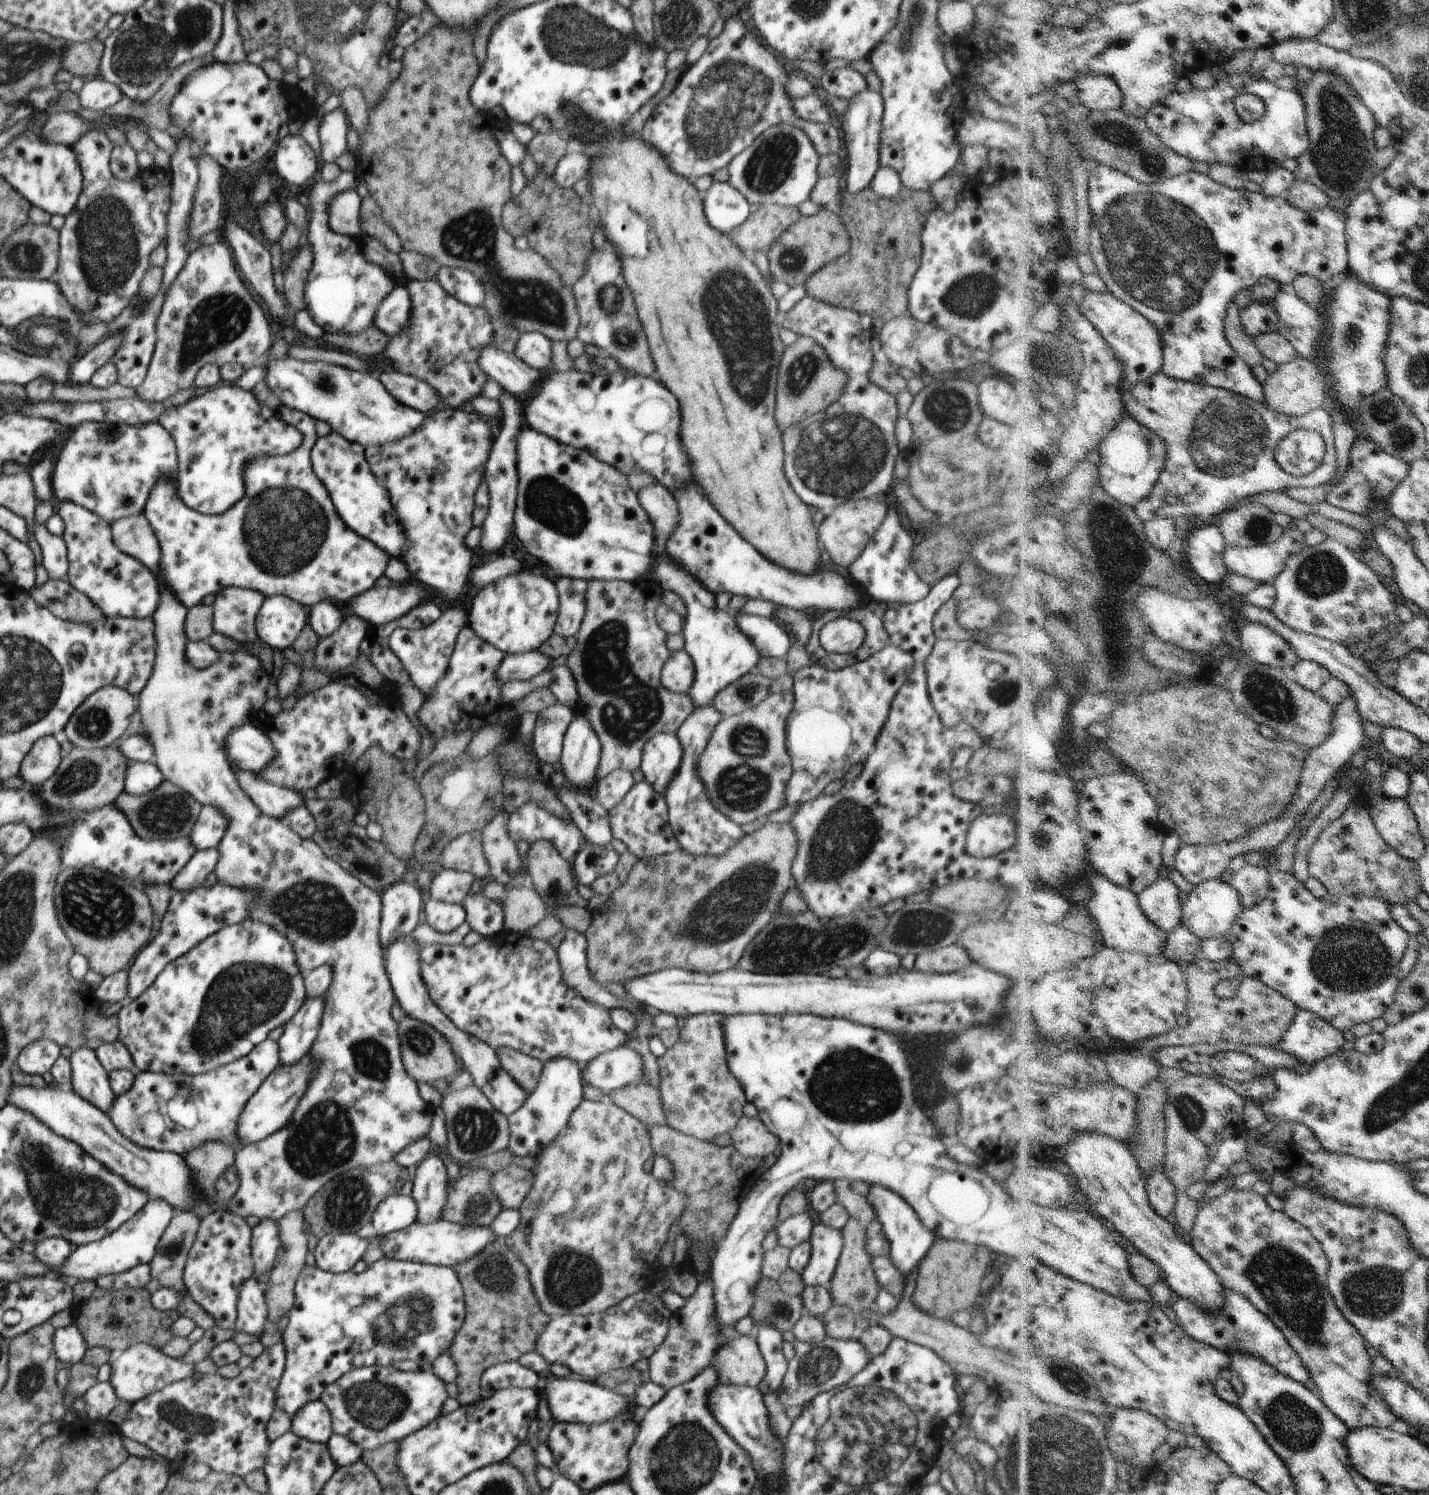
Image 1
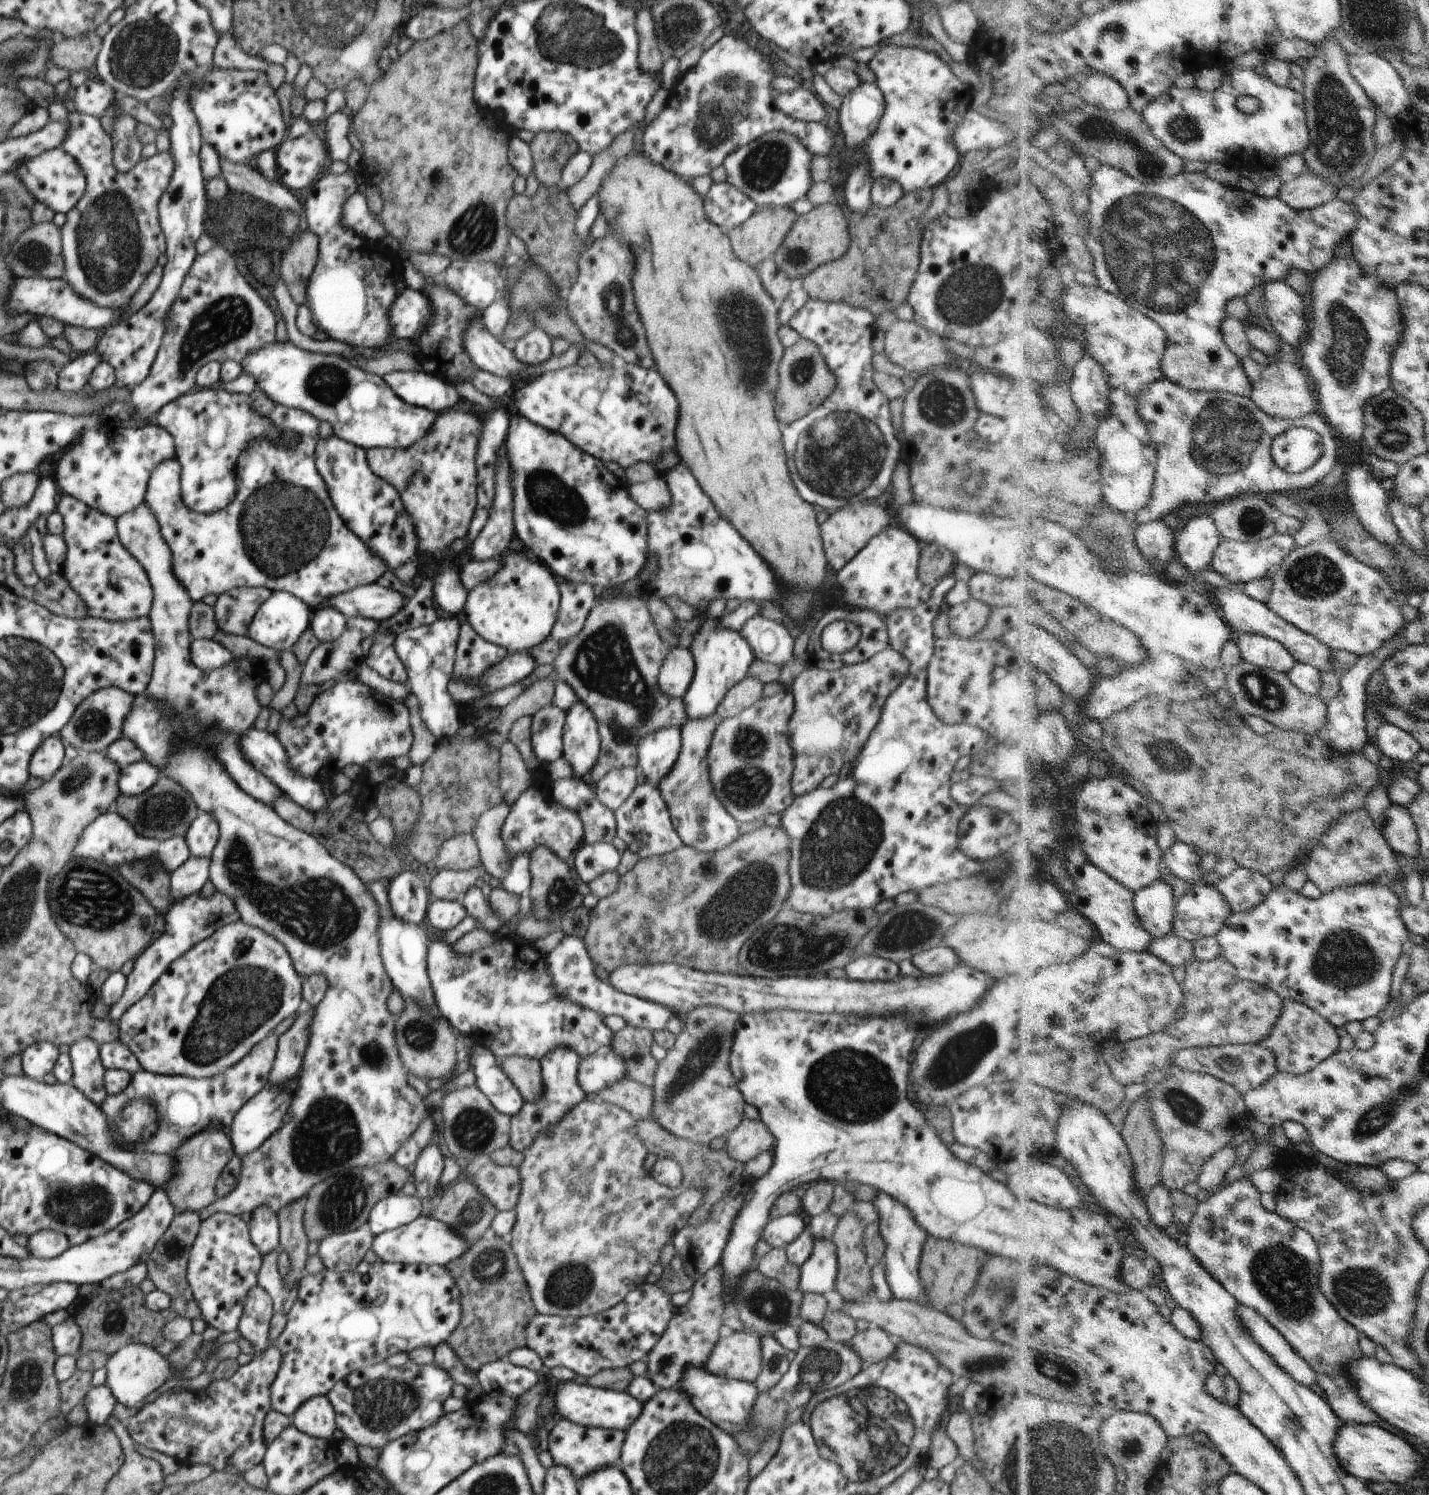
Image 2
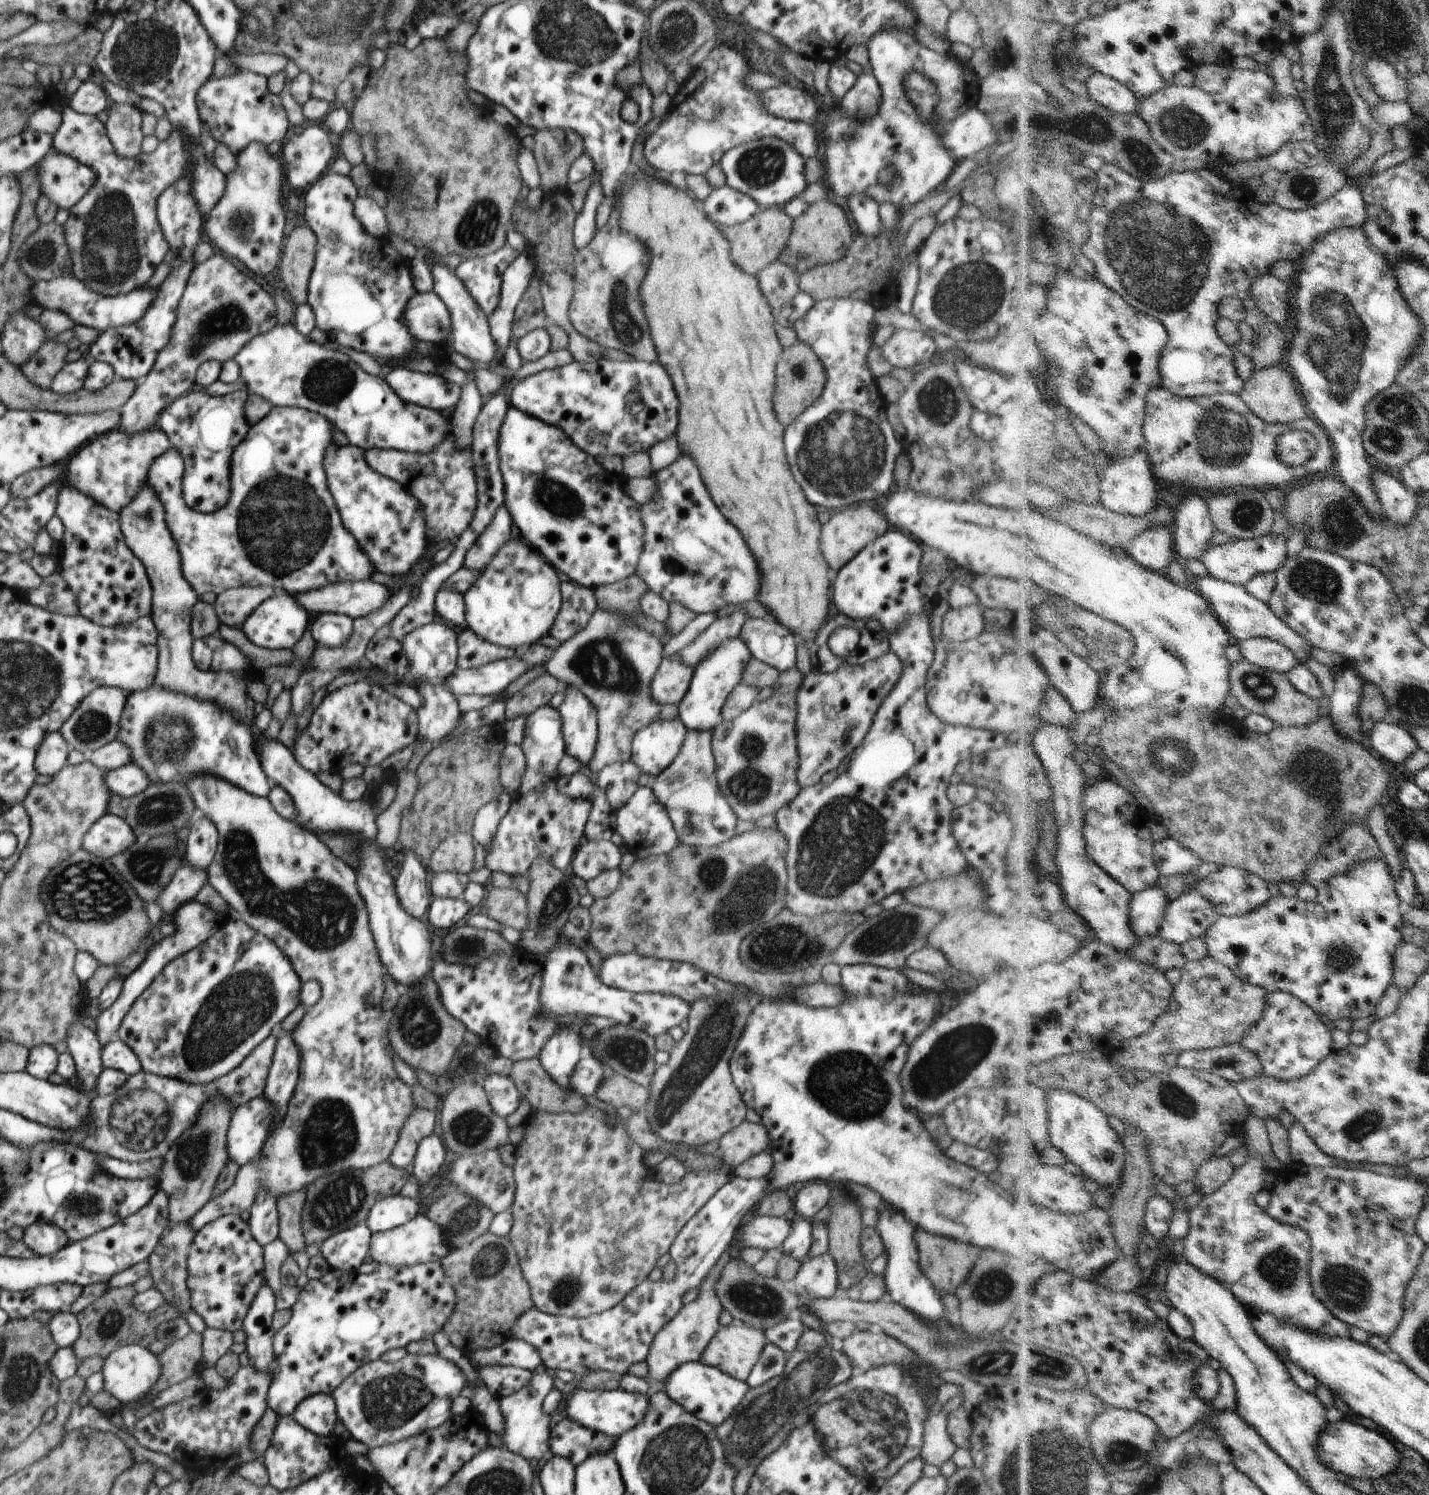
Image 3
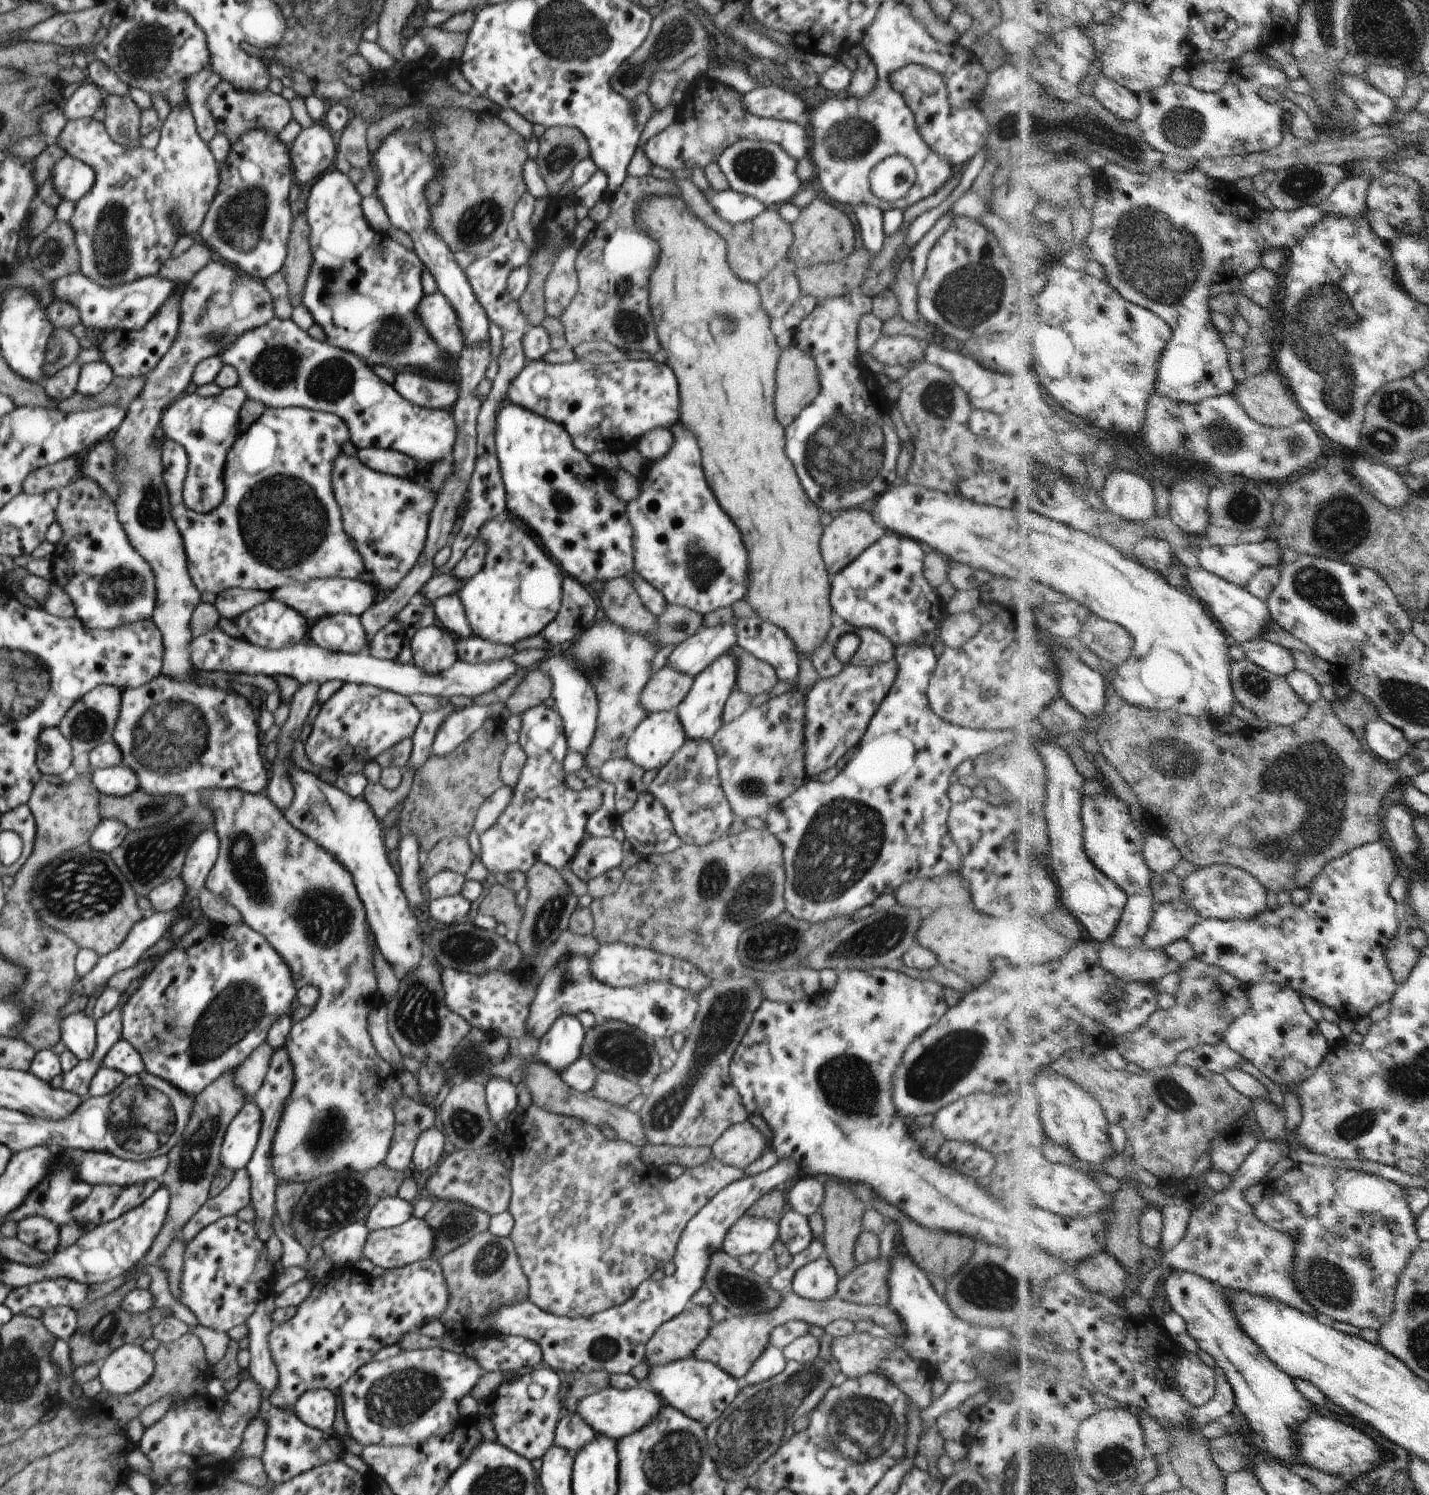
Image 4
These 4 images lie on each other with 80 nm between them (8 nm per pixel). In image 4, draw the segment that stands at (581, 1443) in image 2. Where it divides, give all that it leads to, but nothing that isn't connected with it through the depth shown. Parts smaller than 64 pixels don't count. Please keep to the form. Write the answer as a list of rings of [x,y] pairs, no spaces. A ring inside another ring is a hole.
[[[564,1413],[557,1422],[553,1444],[576,1456],[582,1447],[590,1444],[596,1437],[597,1432],[578,1413]]]

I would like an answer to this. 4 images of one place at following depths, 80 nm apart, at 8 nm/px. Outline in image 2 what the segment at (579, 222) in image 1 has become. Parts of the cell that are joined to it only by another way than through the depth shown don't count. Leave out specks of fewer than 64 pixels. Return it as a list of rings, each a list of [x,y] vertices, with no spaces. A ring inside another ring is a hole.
[[[542,183],[533,197],[514,194],[505,212],[509,234],[524,241],[527,256],[542,267],[564,293],[571,290],[572,284],[578,278],[579,256],[593,243],[590,235],[585,239],[577,235],[575,228],[578,212],[562,184],[546,186]]]

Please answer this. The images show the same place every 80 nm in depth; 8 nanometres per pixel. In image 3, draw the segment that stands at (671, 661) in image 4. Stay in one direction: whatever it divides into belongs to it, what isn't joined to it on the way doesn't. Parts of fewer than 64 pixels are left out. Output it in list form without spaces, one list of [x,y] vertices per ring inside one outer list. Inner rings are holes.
[[[740,608],[731,615],[718,617],[694,642],[677,655],[683,660],[683,663],[695,668],[711,650],[716,650],[722,642],[729,638],[738,637],[748,618],[744,609]]]

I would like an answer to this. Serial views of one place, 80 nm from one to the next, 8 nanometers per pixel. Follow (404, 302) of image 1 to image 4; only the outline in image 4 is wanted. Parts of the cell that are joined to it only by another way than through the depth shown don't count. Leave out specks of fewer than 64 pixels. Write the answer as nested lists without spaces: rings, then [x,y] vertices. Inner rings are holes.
[[[438,290],[424,295],[419,300],[416,312],[426,332],[444,351],[457,359],[464,348],[462,333],[458,328],[457,314],[444,295]]]

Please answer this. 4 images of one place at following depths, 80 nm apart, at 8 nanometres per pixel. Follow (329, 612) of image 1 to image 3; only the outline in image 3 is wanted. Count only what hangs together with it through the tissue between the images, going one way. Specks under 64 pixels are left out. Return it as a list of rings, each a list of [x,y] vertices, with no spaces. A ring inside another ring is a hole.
[[[322,613],[312,617],[308,629],[318,645],[337,647],[350,638],[353,619],[342,613]]]

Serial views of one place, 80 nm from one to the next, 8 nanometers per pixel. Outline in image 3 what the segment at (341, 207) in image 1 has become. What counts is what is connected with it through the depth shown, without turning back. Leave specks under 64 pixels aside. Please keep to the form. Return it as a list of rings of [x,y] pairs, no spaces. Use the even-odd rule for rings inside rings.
[[[368,196],[356,197],[353,202],[353,213],[370,236],[387,239],[390,232],[385,209],[380,208],[374,199]]]

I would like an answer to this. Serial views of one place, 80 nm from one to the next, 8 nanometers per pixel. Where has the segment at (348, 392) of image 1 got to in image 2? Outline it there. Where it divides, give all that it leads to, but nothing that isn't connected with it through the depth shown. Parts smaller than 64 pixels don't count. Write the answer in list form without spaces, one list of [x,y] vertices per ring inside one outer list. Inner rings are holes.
[[[274,340],[264,348],[246,356],[240,364],[243,372],[251,374],[256,379],[257,386],[276,404],[302,409],[319,421],[329,422],[334,435],[366,450],[374,447],[408,448],[426,436],[437,415],[427,408],[404,402],[393,394],[393,390],[383,378],[352,366],[338,355],[308,352],[295,347],[290,340],[286,343]]]

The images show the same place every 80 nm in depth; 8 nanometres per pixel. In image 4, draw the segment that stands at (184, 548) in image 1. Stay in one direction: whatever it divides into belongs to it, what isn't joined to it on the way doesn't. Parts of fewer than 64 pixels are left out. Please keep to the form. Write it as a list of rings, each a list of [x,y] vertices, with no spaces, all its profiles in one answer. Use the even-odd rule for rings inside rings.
[[[267,407],[262,416],[256,420],[253,426],[234,442],[233,447],[228,451],[223,481],[225,484],[225,497],[220,506],[217,506],[209,513],[196,513],[190,510],[183,501],[183,482],[187,475],[187,454],[181,444],[165,439],[161,446],[161,463],[163,466],[164,486],[169,492],[169,503],[171,504],[171,515],[176,523],[178,532],[182,535],[187,567],[190,578],[194,581],[196,588],[202,592],[212,592],[219,595],[222,591],[231,588],[262,589],[273,591],[281,586],[294,585],[295,583],[308,583],[311,580],[325,578],[357,579],[365,570],[365,562],[361,554],[356,550],[353,540],[346,534],[343,527],[343,518],[340,507],[336,502],[332,488],[331,470],[333,460],[342,449],[342,442],[349,439],[348,427],[343,424],[342,419],[332,413],[324,411],[313,411],[304,407]]]

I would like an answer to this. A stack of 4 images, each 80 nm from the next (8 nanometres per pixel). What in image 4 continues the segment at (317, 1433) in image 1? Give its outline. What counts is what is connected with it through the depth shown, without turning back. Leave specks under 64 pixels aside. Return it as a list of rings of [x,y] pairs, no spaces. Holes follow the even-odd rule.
[[[328,1389],[309,1390],[297,1398],[293,1413],[308,1426],[331,1432],[336,1420],[336,1394]]]

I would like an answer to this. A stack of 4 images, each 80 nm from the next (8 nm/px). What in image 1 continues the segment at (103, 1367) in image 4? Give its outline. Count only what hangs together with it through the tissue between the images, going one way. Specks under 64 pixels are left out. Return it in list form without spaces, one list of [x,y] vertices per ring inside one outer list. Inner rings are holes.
[[[137,1343],[126,1350],[116,1353],[110,1361],[110,1382],[120,1401],[130,1404],[143,1399],[154,1391],[162,1390],[174,1381],[181,1381],[194,1374],[194,1365],[186,1364],[182,1359],[166,1356],[159,1346],[148,1343]]]

